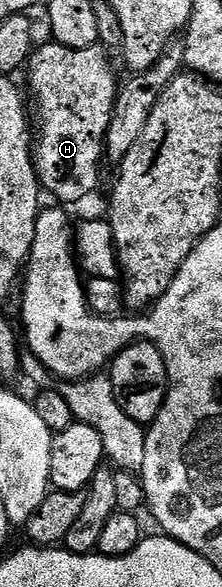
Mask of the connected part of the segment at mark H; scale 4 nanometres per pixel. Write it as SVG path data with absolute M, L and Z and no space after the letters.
M57 43L49 44L39 44L28 62L30 93L38 97L38 113L42 116L42 134L39 137L37 134L32 156L39 186L58 200L55 202L71 207L98 189L102 144L106 132L112 129L110 120L120 81L114 78L111 58L98 45L69 49Z

